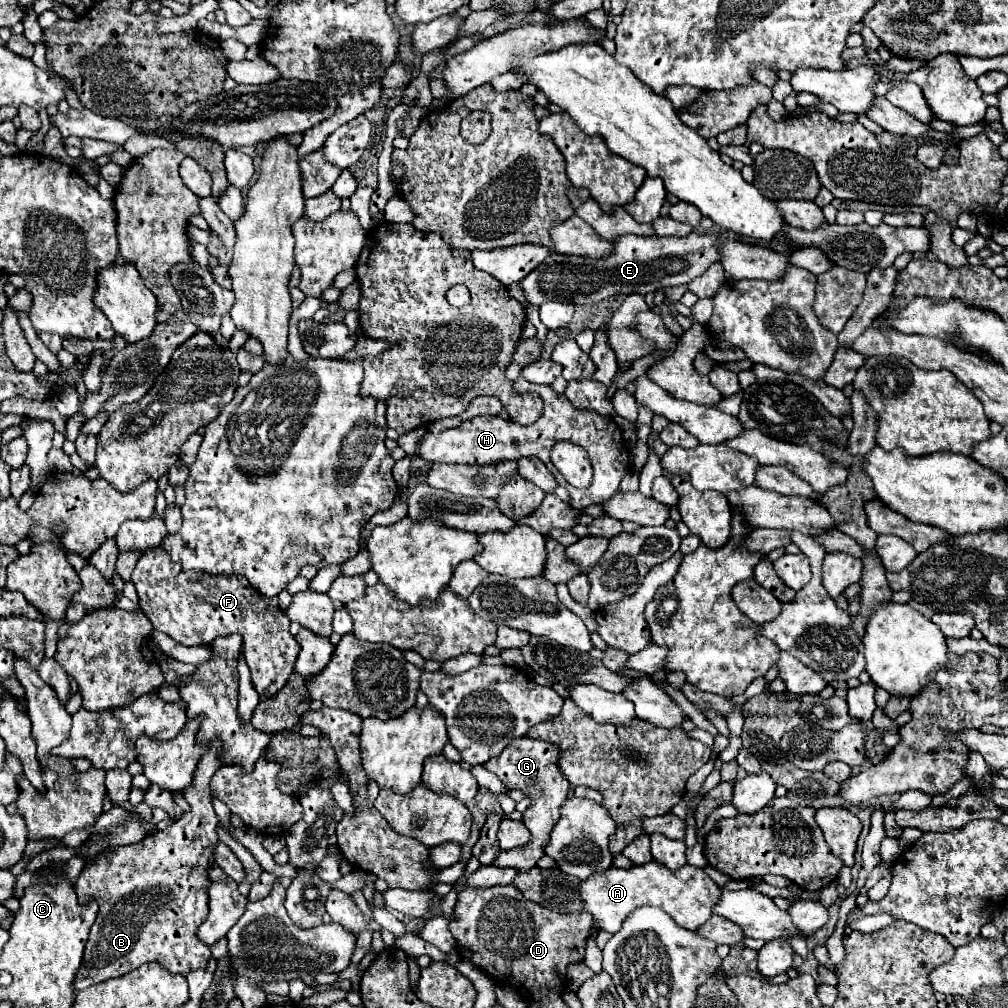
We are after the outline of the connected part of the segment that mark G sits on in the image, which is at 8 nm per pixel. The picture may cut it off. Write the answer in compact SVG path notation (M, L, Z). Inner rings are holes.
M516 738L516 740L512 740L512 744L508 744L504 748L504 752L500 756L496 756L496 758L488 760L488 764L484 764L508 788L520 788L524 794L528 794L532 798L532 804L528 806L528 810L523 813L522 817L522 821L531 833L530 842L526 846L516 848L516 850L500 852L500 856L496 856L492 866L516 868L516 872L526 872L526 870L534 868L536 862L540 860L540 856L544 854L550 832L560 818L560 806L564 804L564 800L568 796L568 790L570 790L568 780L560 774L560 770L556 766L558 756L560 756L560 748L556 748L550 742Z

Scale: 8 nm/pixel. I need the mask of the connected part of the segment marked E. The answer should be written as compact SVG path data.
M734 232L722 234L688 234L684 238L658 238L658 236L634 236L624 234L616 238L612 244L612 256L604 256L604 260L592 260L586 256L564 256L552 252L540 268L532 270L524 280L520 280L520 288L524 290L526 300L532 306L540 306L548 300L560 300L574 306L596 306L612 296L628 296L628 294L648 294L664 286L680 286L688 284L696 276L700 276L710 264L720 260L718 250L714 248L716 238L740 238Z

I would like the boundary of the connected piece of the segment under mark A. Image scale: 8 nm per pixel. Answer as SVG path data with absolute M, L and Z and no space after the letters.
M650 862L634 866L632 870L622 870L610 866L604 874L594 874L580 884L580 898L584 900L584 910L594 916L598 930L618 932L626 916L640 906L658 906L672 916L676 924L688 930L696 930L712 916L712 906L720 898L720 888L714 880L696 866L682 866L676 872L668 872L662 864Z

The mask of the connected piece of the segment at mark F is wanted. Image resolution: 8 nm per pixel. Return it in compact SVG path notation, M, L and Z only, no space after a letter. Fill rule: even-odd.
M152 548L140 556L132 572L132 582L140 596L140 608L144 608L156 630L162 630L182 646L212 644L218 636L238 632L243 638L241 652L258 694L268 698L284 688L294 670L300 644L288 630L290 620L284 610L268 606L244 576L210 576L196 570L182 572L180 564L170 562L170 556L162 548Z

